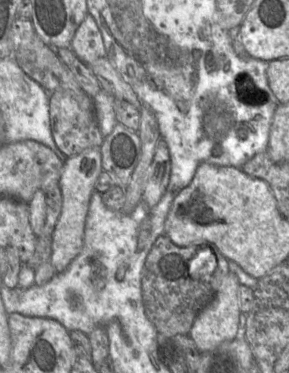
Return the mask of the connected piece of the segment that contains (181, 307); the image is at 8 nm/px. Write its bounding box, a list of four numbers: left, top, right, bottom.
[141,233,228,335]

